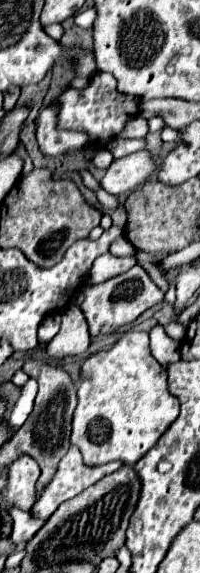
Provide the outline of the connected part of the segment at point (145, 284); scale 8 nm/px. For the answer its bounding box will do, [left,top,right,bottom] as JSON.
[80,265,164,335]

